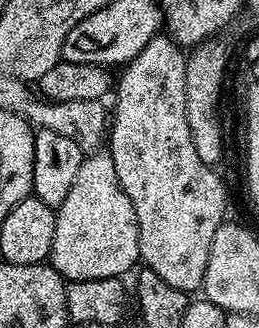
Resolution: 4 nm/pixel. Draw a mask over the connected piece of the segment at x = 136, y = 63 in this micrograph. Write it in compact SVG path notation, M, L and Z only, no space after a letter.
M164 32L156 34L154 40L150 40L150 44L123 67L124 75L114 86L116 114L114 110L110 118L110 153L114 172L118 172L118 180L126 196L130 196L130 204L134 204L143 265L158 272L158 276L173 288L196 292L203 284L214 232L226 221L224 209L228 206L228 194L224 191L223 180L215 174L217 171L202 164L198 152L194 152L194 140L186 120L187 67L185 51Z

